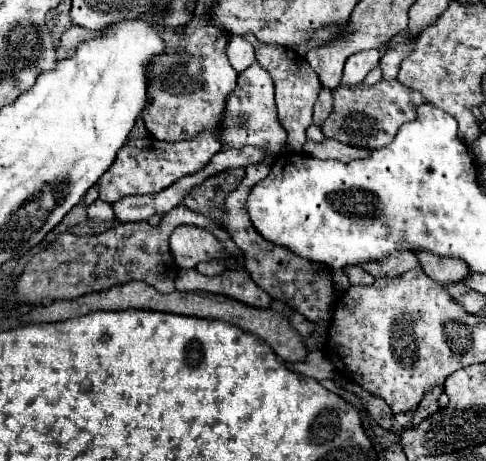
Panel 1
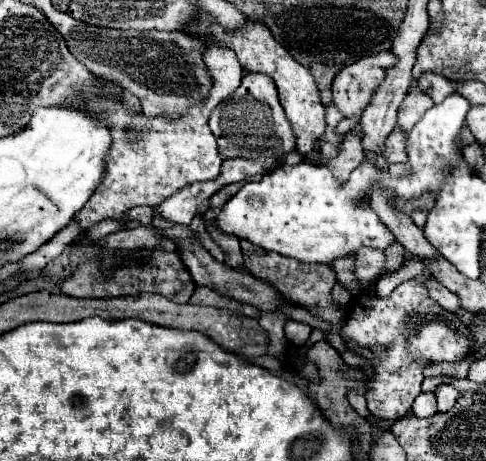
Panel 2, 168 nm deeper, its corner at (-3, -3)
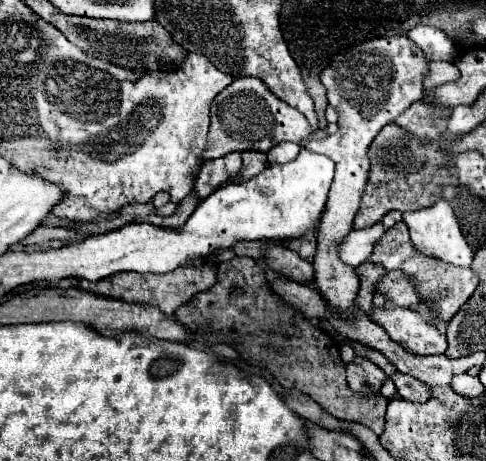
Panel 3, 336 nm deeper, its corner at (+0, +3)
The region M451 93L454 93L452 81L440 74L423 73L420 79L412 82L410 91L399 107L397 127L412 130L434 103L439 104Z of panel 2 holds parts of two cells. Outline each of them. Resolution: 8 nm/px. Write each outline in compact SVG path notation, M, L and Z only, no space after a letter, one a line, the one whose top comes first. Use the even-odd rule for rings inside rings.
M423 73L420 79L412 82L411 88L420 89L420 91L428 94L436 104L439 104L444 98L454 93L452 81L448 81L445 76L434 73Z
M411 88L405 95L398 111L397 127L405 131L412 130L413 126L423 118L425 112L434 105L434 100L420 89Z

